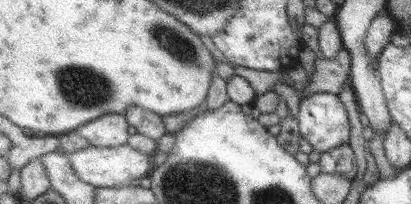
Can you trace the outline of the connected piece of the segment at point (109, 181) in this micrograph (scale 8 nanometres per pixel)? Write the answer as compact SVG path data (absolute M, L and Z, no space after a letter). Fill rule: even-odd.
M128 142L115 147L99 147L90 144L89 147L69 154L75 173L98 188L125 186L134 179L141 179L153 168L152 157L145 152L137 151Z

